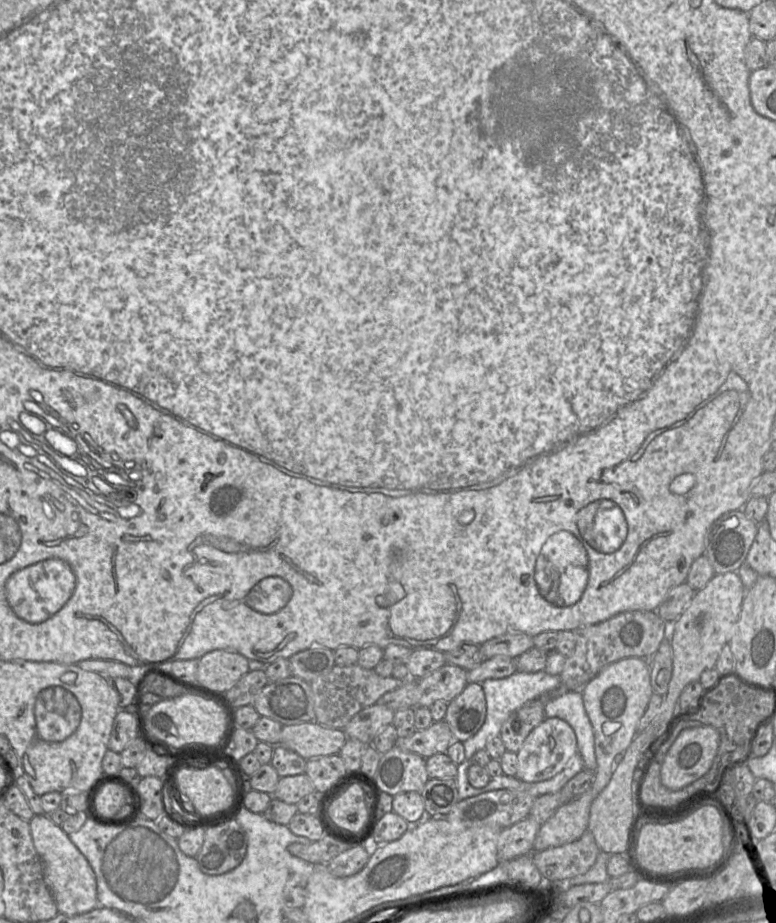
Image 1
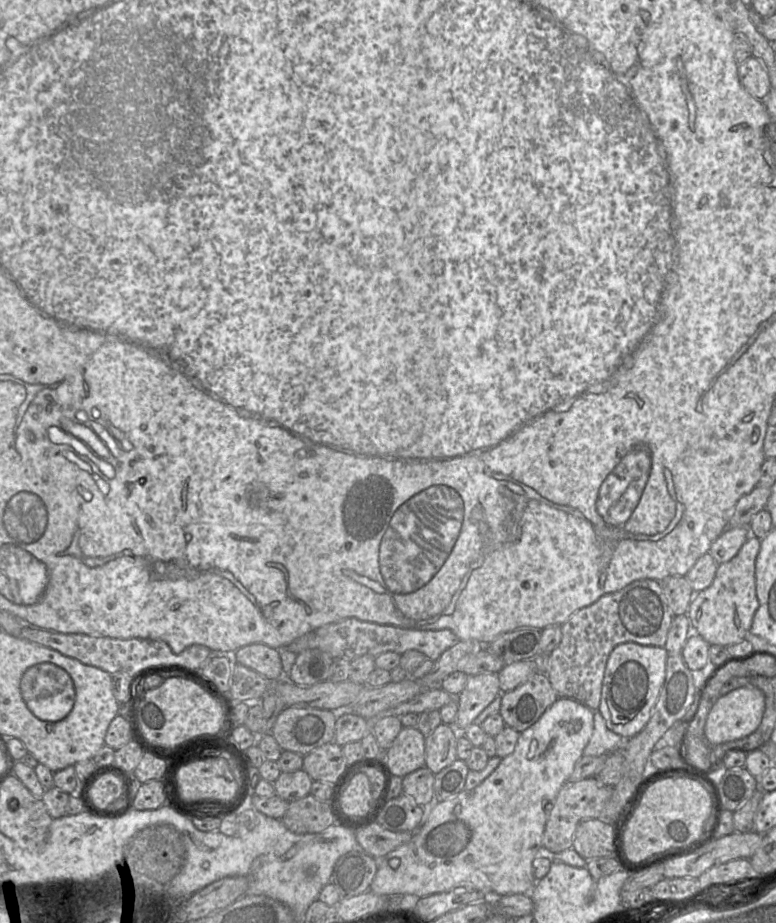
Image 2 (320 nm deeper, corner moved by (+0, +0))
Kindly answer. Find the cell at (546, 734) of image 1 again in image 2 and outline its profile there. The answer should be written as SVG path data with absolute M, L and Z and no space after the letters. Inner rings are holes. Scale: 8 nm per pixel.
M558 698L540 718L529 728L520 733L515 750L512 754L501 759L498 767L478 786L472 790L463 789L451 799L439 802L433 806L426 822L419 827L413 838L406 844L391 851L377 860L377 872L370 886L370 890L377 895L415 895L426 897L436 893L448 892L457 887L473 888L484 892L490 897L502 897L510 894L528 894L536 884L533 875L532 863L545 849L542 846L542 837L548 815L554 805L562 786L568 781L576 762L583 756L583 750L589 742L594 727L594 711L584 704L570 699Z

